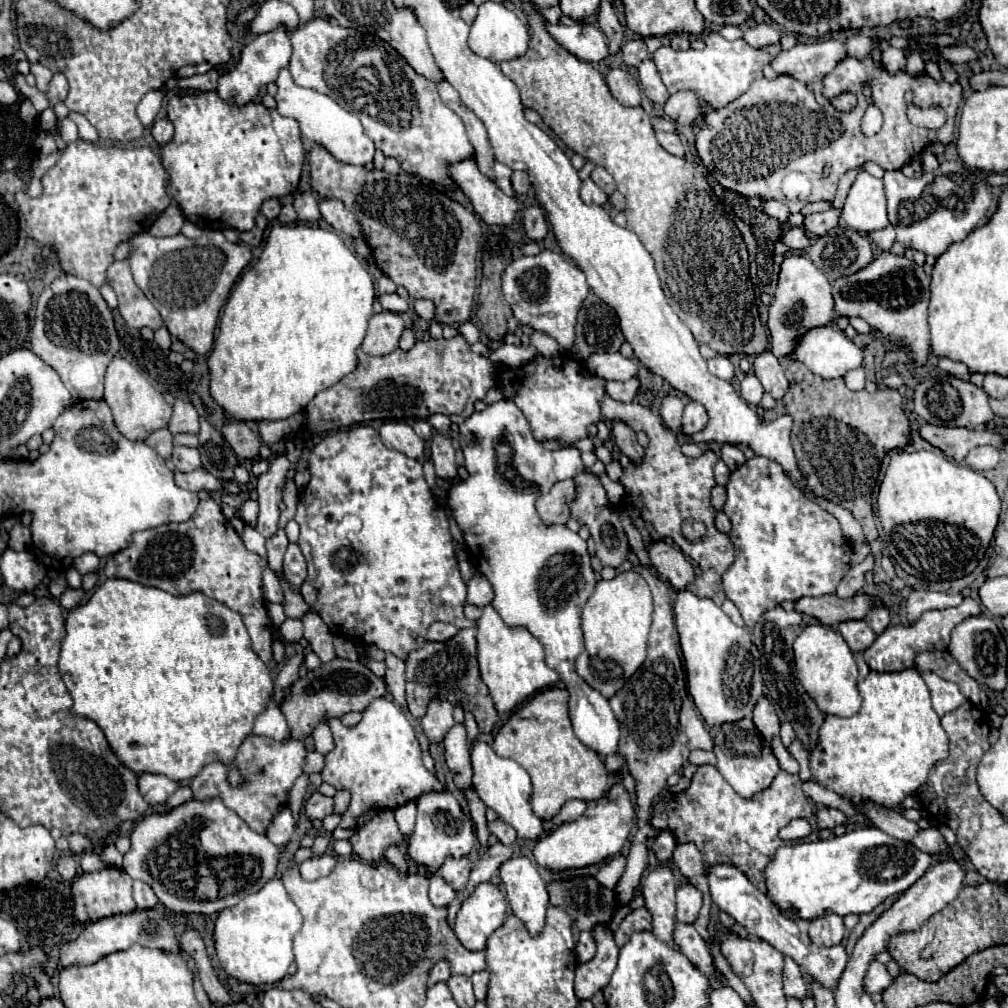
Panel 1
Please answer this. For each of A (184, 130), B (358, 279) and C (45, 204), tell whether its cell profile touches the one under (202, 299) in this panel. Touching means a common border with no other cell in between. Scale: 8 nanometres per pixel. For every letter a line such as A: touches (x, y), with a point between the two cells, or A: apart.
A: touches (212, 229)
B: touches (224, 305)
C: touches (137, 233)

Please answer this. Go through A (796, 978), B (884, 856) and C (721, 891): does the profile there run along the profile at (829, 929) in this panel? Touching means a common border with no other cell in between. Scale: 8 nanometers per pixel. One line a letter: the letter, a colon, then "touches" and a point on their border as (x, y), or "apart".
A: apart
B: touches (824, 912)
C: touches (818, 944)

